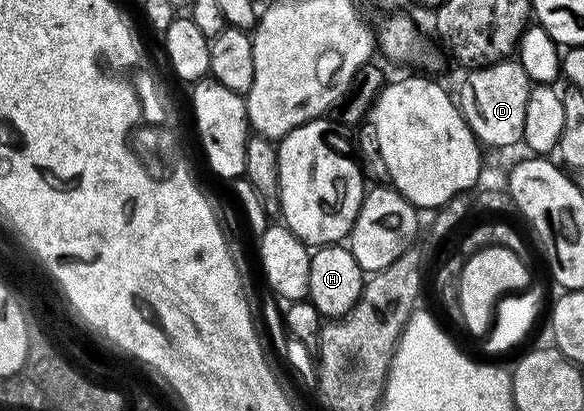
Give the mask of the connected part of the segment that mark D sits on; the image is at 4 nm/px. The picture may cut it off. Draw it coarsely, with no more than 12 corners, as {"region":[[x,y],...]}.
{"region":[[518,59],[468,71],[457,105],[479,144],[522,145],[533,81]]}

